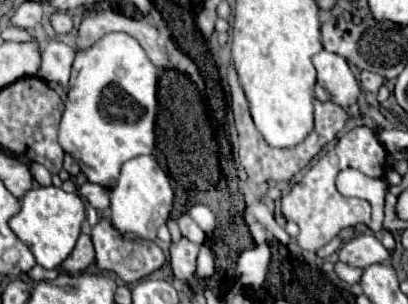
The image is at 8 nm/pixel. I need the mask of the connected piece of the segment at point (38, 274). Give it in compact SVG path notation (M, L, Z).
M33 267L31 271L29 271L29 277L33 279L33 281L43 281L43 279L55 279L57 275L61 273L61 269L43 269L43 267Z

